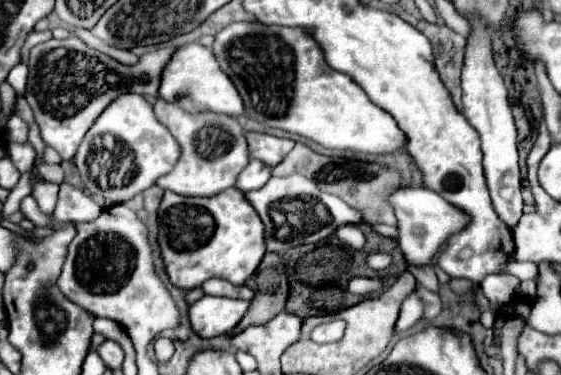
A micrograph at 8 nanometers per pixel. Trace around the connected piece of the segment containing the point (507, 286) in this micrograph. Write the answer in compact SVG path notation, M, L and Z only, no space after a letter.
M489 274L481 282L481 290L489 300L489 310L481 314L481 323L485 328L493 327L495 310L507 302L519 298L519 280L509 274Z

